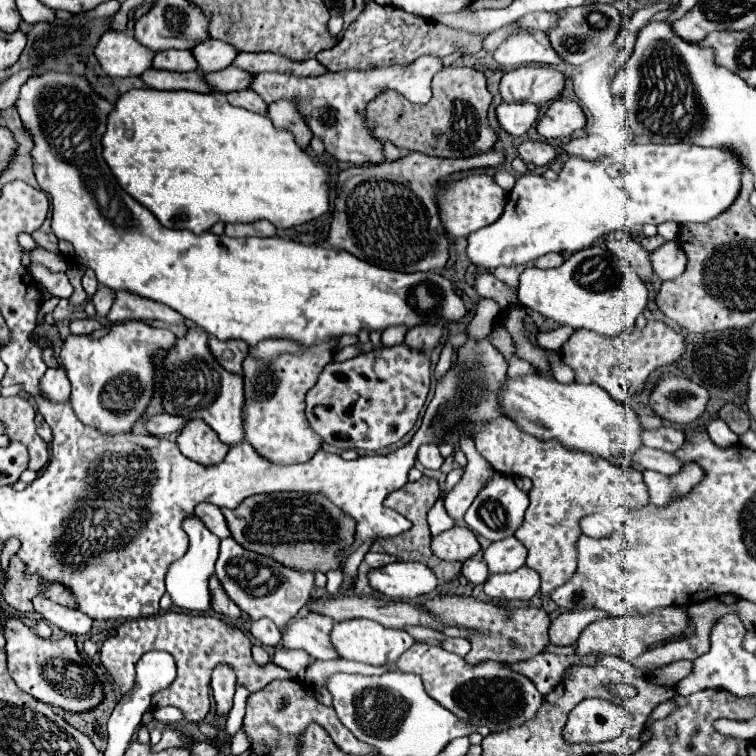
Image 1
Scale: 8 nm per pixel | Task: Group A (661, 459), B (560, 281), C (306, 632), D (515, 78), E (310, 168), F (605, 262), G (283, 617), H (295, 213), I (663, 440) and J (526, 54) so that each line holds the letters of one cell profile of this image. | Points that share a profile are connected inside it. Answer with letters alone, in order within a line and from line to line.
A
B F
C
D
E H
G
I
J

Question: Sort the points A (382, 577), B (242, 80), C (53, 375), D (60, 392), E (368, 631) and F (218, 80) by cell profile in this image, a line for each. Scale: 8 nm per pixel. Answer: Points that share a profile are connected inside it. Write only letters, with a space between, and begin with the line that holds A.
A
B F
C D
E

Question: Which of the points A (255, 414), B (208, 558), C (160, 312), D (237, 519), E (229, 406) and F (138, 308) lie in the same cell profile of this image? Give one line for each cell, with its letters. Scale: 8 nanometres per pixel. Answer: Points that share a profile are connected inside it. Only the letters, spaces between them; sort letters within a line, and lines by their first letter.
A
B
C F
D
E

